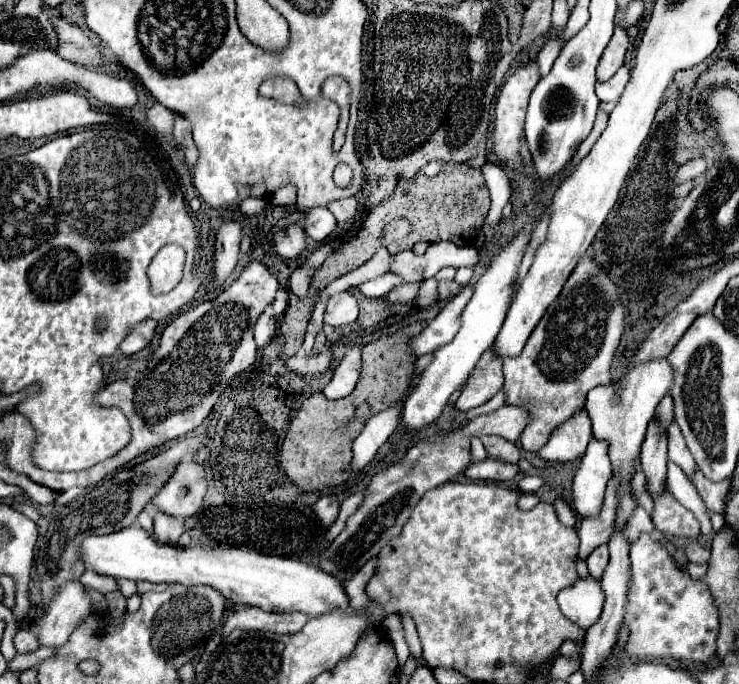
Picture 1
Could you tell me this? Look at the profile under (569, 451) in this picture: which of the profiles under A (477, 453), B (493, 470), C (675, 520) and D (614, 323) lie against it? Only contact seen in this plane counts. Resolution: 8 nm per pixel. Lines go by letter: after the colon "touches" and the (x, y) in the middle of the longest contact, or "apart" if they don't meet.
A: apart
B: apart
C: apart
D: touches (558, 426)

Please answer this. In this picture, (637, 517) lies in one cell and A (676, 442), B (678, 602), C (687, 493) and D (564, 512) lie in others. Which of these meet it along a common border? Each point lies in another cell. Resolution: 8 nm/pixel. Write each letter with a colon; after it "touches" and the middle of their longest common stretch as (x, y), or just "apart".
A: apart
B: touches (642, 535)
C: apart
D: apart

